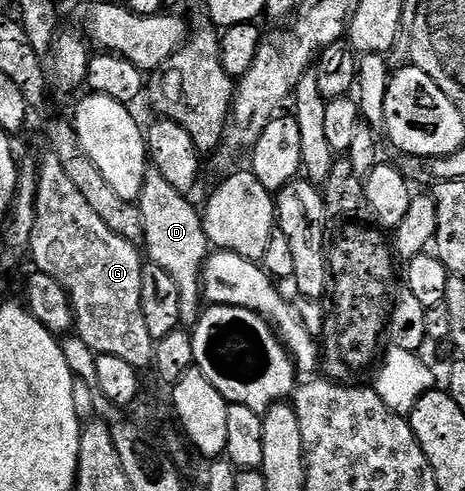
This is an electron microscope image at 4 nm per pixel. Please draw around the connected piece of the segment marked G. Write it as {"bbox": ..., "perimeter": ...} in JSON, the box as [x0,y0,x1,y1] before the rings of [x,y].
{"bbox":[29,153,156,369],"perimeter":[[[46,153],[41,156],[41,167],[39,169],[39,189],[36,193],[35,201],[36,221],[32,230],[31,245],[29,251],[29,258],[34,259],[34,267],[42,271],[48,277],[52,277],[58,282],[62,288],[68,293],[70,304],[74,310],[74,317],[76,320],[76,335],[84,341],[84,345],[88,345],[88,349],[92,349],[94,354],[111,355],[112,357],[120,357],[124,361],[128,361],[128,365],[139,369],[145,369],[146,366],[153,364],[156,359],[156,340],[148,333],[148,325],[144,321],[144,313],[142,312],[142,269],[144,266],[144,255],[141,250],[133,242],[126,240],[124,237],[117,235],[112,229],[104,223],[103,218],[99,216],[88,205],[87,199],[82,193],[72,185],[71,178],[67,173],[64,173],[64,168],[56,155],[53,153]]]}

